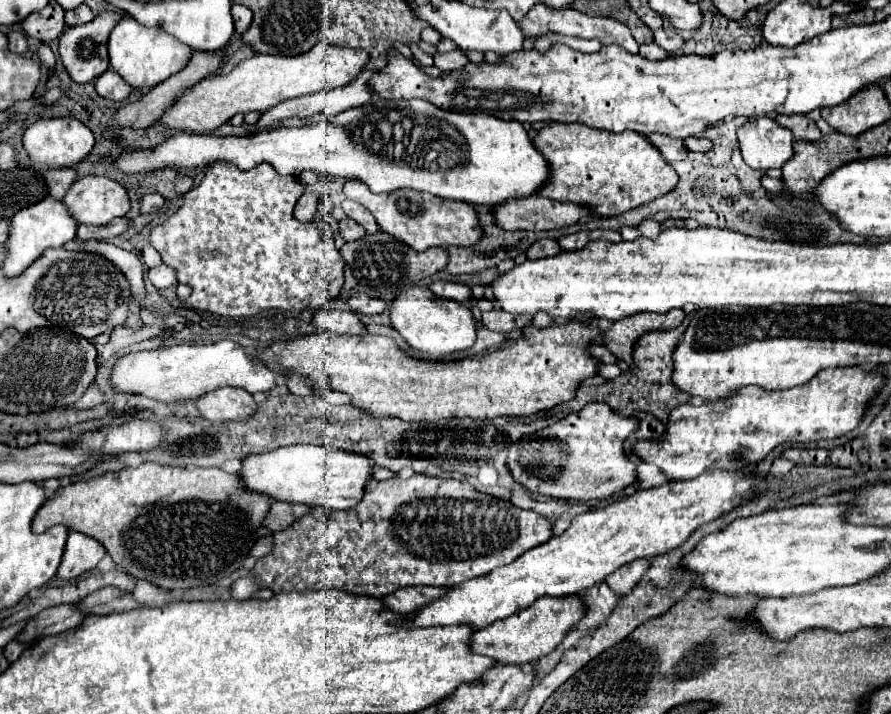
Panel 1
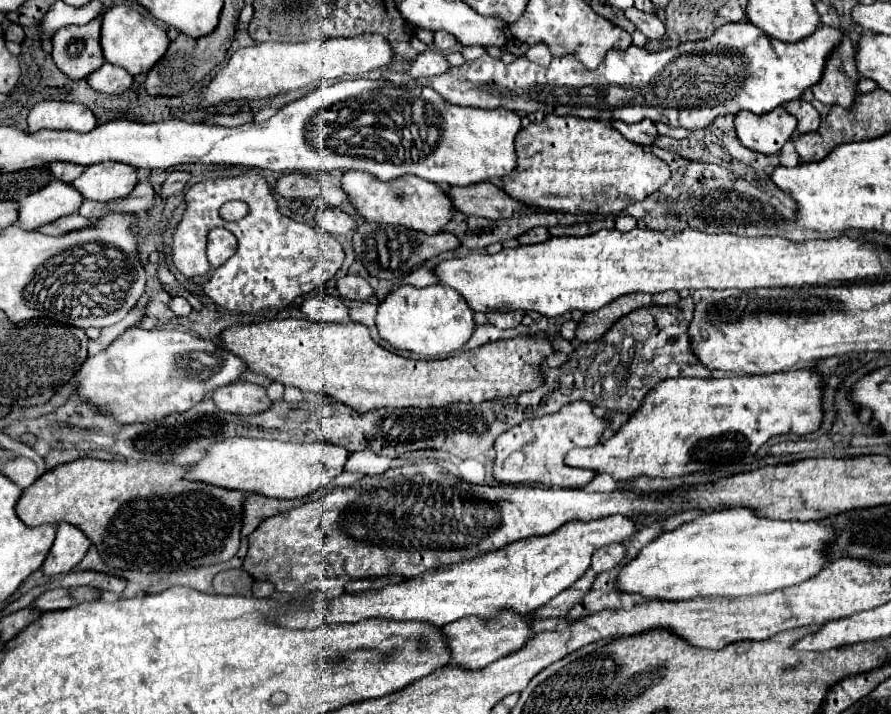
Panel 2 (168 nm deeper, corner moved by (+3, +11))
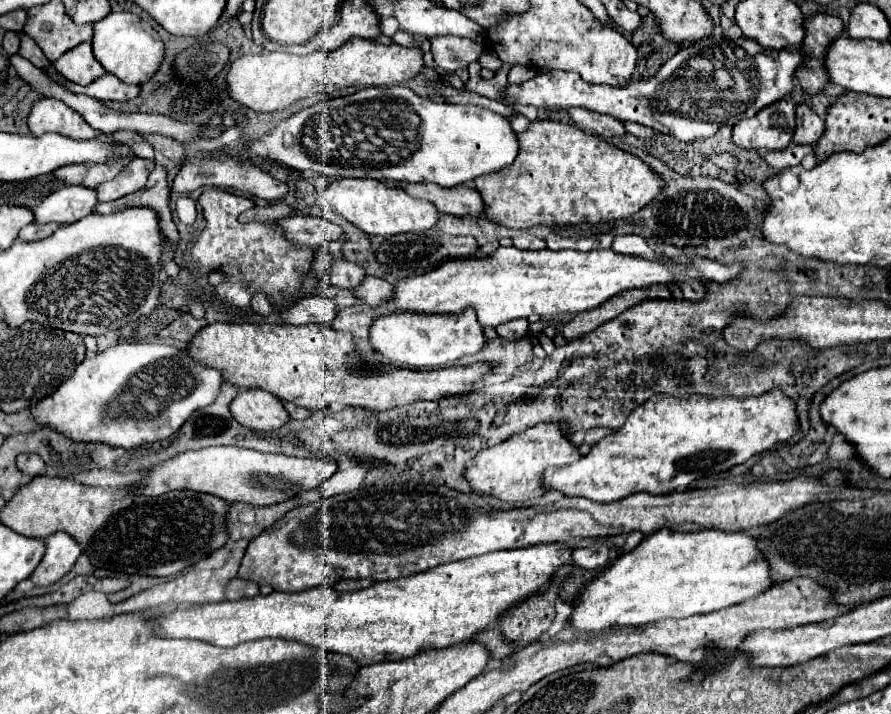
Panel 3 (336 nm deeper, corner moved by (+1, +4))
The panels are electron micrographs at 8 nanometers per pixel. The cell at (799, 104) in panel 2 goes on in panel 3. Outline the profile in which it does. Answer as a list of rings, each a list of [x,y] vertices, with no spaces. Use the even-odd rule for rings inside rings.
[[[797,104],[797,128],[793,134],[795,144],[813,144],[821,138],[823,134],[823,120],[807,106],[807,104]]]

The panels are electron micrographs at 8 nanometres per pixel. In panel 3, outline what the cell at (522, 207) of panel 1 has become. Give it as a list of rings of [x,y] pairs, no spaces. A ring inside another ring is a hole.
[[[399,182],[399,186],[409,192],[413,198],[429,200],[437,206],[439,212],[453,216],[477,216],[485,210],[485,204],[477,190],[469,184],[457,188],[441,188],[439,184],[417,184],[417,182]]]

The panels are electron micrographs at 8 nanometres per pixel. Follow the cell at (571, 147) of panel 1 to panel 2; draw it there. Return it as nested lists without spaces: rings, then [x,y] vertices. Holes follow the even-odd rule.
[[[545,115],[541,123],[531,123],[529,127],[521,129],[515,137],[515,149],[517,149],[517,167],[513,173],[503,177],[501,187],[517,201],[537,207],[537,209],[549,209],[549,211],[563,211],[563,213],[587,213],[587,215],[607,215],[607,213],[621,213],[631,203],[643,201],[649,195],[653,195],[669,177],[671,169],[669,165],[655,157],[649,149],[645,149],[639,143],[633,143],[625,139],[615,127],[601,119],[579,119],[573,115]],[[603,187],[615,187],[617,199],[605,199],[601,195]]]

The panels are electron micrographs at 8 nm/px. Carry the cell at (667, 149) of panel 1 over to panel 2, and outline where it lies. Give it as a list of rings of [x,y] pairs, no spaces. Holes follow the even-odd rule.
[[[645,119],[641,123],[635,123],[635,125],[627,125],[623,121],[621,123],[619,121],[613,121],[613,127],[617,131],[621,131],[627,139],[631,139],[631,141],[643,145],[643,147],[651,147],[657,141],[657,137],[659,137],[655,123],[651,123],[649,119]]]

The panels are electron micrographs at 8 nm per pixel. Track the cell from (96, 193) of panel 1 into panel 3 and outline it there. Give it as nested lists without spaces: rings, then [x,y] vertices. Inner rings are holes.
[[[133,158],[133,162],[117,178],[113,178],[97,188],[99,202],[113,202],[117,198],[123,198],[125,194],[141,190],[153,168],[155,168],[155,160]]]

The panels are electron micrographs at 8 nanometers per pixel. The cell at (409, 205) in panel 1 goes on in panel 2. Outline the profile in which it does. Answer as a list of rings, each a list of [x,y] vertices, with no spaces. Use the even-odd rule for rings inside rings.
[[[347,171],[341,177],[341,185],[349,193],[349,201],[355,211],[367,221],[397,223],[425,235],[435,235],[453,219],[455,213],[451,197],[439,185],[411,175],[401,177],[397,183],[379,183],[365,171]]]

